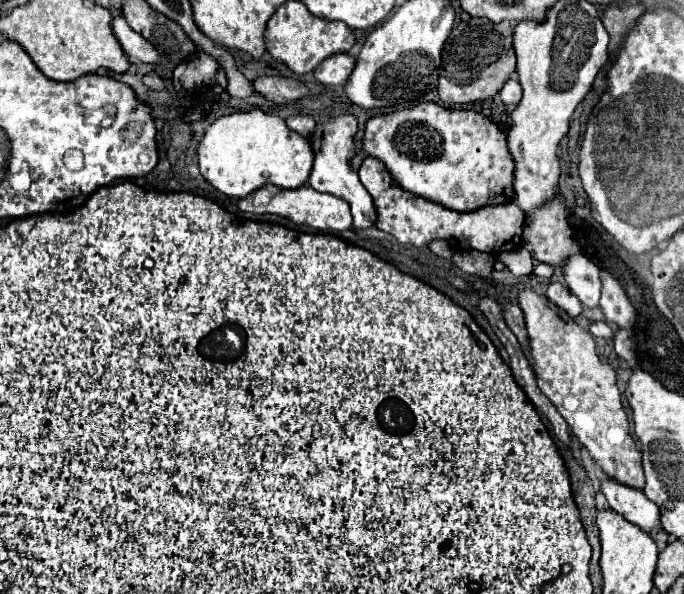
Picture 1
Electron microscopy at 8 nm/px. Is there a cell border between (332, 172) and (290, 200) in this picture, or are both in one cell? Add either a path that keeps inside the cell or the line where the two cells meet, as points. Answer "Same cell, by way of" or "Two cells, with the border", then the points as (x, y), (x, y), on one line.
Two cells, with the border (308, 183), (316, 191), (329, 193), (346, 201), (351, 207), (353, 227)

